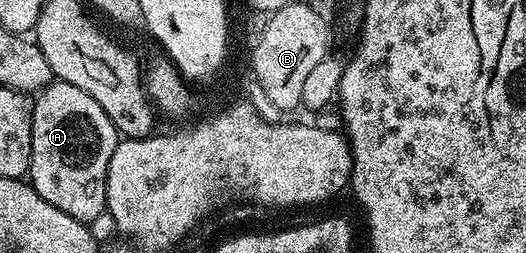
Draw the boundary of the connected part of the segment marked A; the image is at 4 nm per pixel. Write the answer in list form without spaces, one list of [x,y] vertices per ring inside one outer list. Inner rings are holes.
[[[57,80],[42,88],[33,102],[33,133],[31,134],[31,166],[27,177],[28,183],[39,194],[39,198],[47,198],[55,210],[63,210],[63,214],[71,214],[71,218],[82,222],[90,222],[107,211],[105,202],[105,183],[107,182],[107,166],[111,162],[111,154],[119,139],[117,128],[103,114],[103,106],[87,94],[87,90],[79,90],[79,86],[71,86],[67,82]]]

